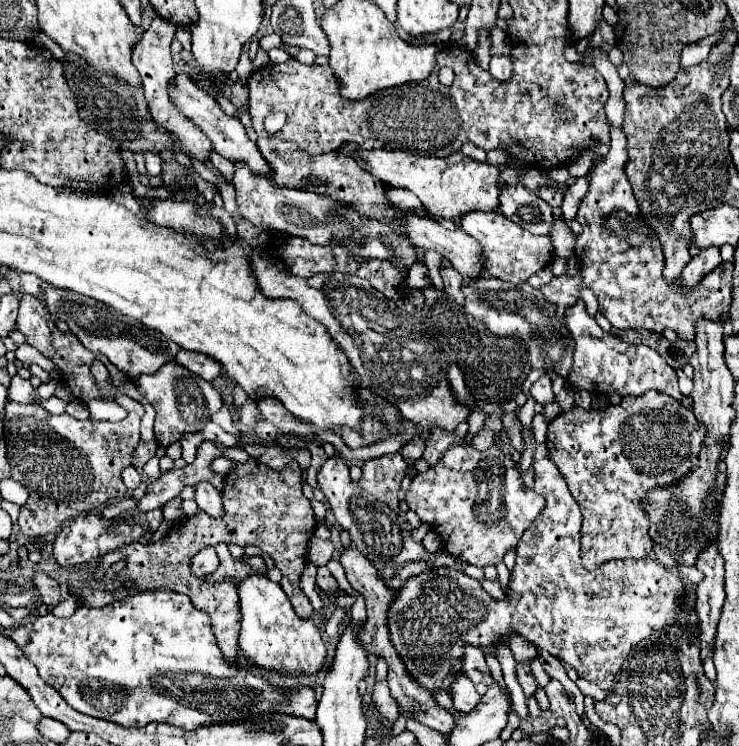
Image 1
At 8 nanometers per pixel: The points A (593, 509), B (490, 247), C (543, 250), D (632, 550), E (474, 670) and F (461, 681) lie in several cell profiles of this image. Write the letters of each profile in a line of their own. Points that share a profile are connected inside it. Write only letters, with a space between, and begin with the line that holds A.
A D
B C
E
F

